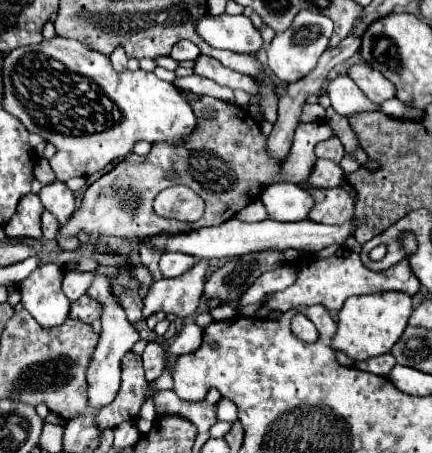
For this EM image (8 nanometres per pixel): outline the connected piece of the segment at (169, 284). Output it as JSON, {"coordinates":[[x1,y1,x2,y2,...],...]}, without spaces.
{"coordinates":[[199,259,199,263,191,271,187,271,187,275,155,281,143,299,143,319,157,311,171,313,177,317,189,317,191,313,195,313,203,295,201,287,205,283,207,269,209,263,205,259]]}

